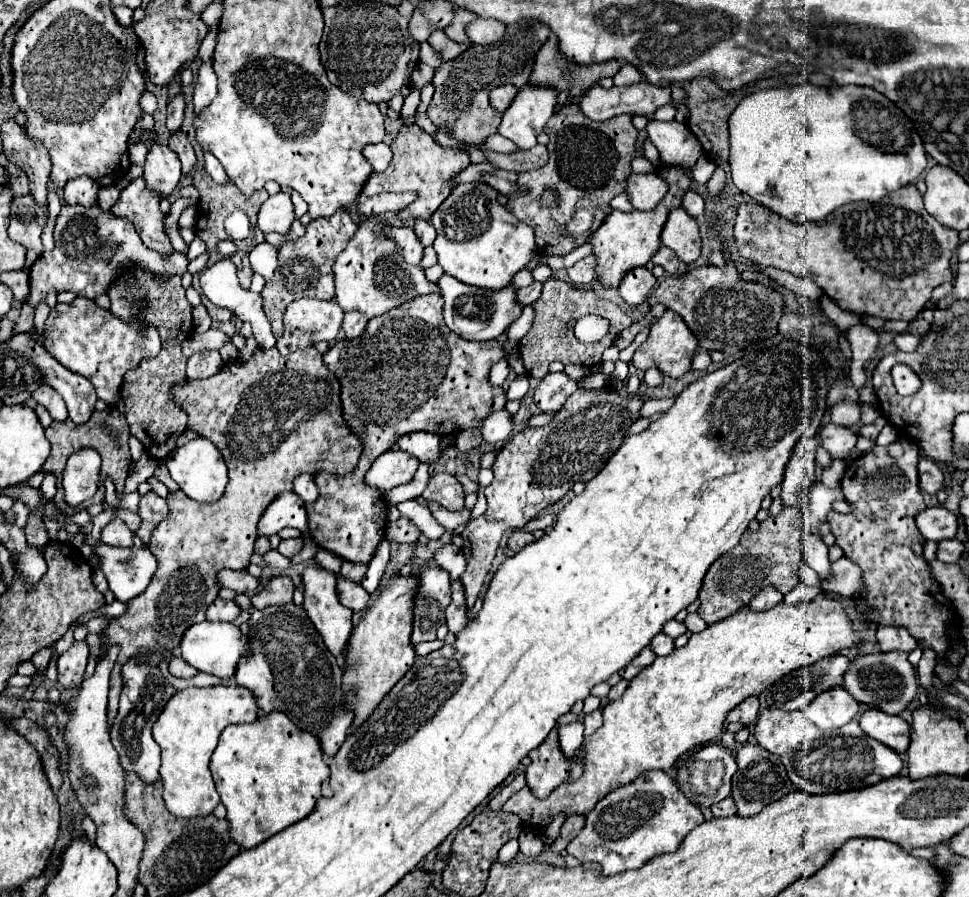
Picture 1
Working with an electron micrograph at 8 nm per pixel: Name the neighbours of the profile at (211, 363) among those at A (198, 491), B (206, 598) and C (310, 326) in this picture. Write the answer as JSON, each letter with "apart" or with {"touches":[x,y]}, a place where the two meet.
{"A":"apart","B":{"touches":[207,377]},"C":"apart"}

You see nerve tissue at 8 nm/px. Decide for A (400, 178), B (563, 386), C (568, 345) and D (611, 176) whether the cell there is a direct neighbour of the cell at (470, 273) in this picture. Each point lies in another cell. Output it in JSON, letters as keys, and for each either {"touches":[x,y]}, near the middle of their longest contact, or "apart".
{"A":{"touches":[444,201]},"B":"apart","C":"apart","D":{"touches":[524,223]}}

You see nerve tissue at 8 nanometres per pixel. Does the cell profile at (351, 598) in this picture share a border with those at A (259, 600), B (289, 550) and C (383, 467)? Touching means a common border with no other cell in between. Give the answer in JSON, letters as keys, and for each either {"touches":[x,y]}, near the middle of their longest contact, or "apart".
{"A":"apart","B":"apart","C":"apart"}

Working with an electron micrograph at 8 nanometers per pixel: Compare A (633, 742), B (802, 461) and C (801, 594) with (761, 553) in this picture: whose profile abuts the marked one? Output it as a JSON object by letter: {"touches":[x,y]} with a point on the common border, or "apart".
{"A":{"touches":[728,615]},"B":{"touches":[793,504]},"C":{"touches":[792,588]}}

